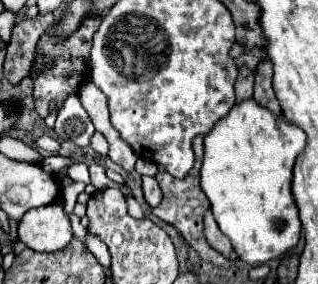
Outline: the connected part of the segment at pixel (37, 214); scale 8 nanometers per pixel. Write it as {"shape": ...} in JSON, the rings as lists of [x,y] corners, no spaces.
{"shape":[[[61,205],[29,209],[19,221],[19,239],[33,251],[55,253],[71,241],[71,225]]]}

